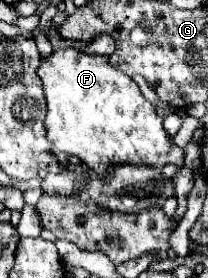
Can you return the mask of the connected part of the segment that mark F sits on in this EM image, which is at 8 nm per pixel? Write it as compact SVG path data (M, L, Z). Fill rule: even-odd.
M75 48L53 50L41 60L39 78L43 82L47 100L47 140L61 166L68 166L68 159L77 156L105 180L109 164L145 164L153 168L163 168L165 164L183 164L183 148L173 144L171 136L163 128L163 120L155 114L153 104L143 98L139 86L127 74L109 64L109 56L85 54Z

